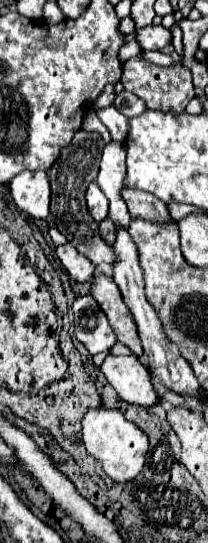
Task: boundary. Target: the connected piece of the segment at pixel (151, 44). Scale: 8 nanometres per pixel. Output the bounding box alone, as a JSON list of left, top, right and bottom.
[136,25,172,51]

